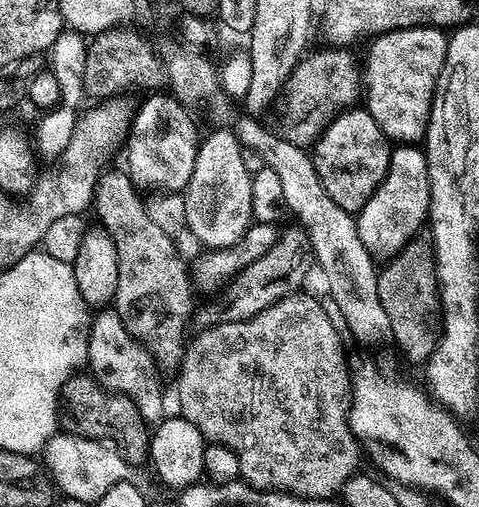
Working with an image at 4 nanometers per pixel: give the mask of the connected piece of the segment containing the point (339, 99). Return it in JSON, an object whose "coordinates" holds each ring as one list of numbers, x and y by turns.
{"coordinates":[[323,47,323,50,302,56,293,67,283,88,285,113,281,119,280,136,295,146,307,149,316,143,325,127,343,110,352,108,363,93,363,69,353,59,352,50]]}

